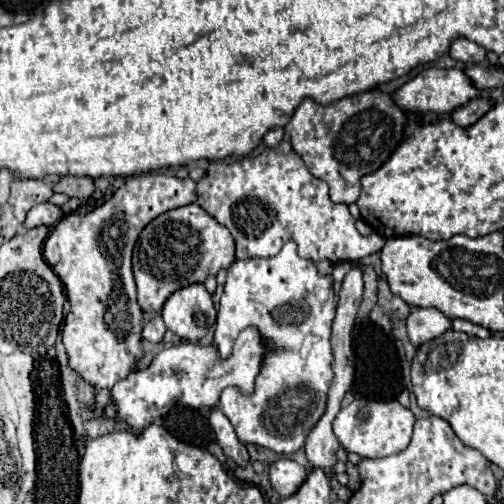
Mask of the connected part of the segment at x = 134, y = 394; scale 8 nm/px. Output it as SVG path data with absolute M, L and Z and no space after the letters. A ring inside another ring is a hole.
M245 328L233 346L233 354L227 360L219 360L213 346L181 344L165 348L147 370L135 370L125 380L113 386L111 392L99 390L95 396L95 408L103 410L111 400L117 406L117 418L125 420L135 434L139 434L155 418L163 416L171 406L181 404L189 408L213 408L219 402L219 392L225 386L239 386L243 392L253 392L255 376L263 358L265 346L255 328Z

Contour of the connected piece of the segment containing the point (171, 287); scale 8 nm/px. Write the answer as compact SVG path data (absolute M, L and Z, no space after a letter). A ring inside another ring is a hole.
M187 204L181 208L173 208L153 222L149 222L133 248L133 272L137 282L137 298L143 312L157 312L163 308L163 302L175 290L205 282L209 274L217 274L219 268L229 268L235 260L233 256L233 240L227 228L215 224L203 208L197 204Z

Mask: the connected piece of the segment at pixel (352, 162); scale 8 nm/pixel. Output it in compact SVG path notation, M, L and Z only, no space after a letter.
M379 90L355 94L355 96L343 98L343 100L337 100L329 106L321 106L315 100L307 98L295 110L293 118L285 126L285 132L289 134L295 152L303 158L307 170L315 178L327 182L329 198L337 204L353 204L353 202L357 202L357 198L361 194L361 178L367 174L373 174L391 158L391 154L407 140L405 130L409 126L417 126L417 124L427 122L425 114L421 114L421 112L413 112L413 114L415 114L415 120L409 118L411 112L407 112L405 108L395 104L391 92L379 92Z

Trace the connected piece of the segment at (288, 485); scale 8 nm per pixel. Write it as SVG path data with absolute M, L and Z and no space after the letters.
M281 458L279 462L271 464L269 480L281 498L289 498L307 480L307 470L289 458Z

